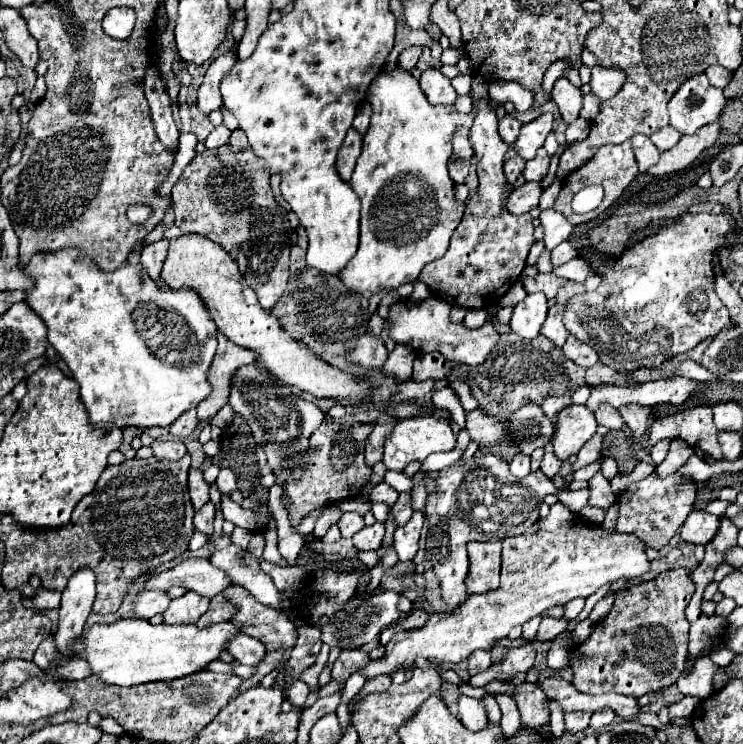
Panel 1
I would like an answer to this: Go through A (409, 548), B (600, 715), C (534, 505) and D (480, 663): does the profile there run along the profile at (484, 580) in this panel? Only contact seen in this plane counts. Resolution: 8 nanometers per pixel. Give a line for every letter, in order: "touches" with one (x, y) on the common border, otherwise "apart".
A: apart
B: apart
C: touches (468, 564)
D: apart

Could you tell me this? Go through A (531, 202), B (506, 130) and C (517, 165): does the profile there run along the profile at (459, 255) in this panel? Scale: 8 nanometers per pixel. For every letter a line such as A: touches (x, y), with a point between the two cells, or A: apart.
A: touches (509, 210)
B: touches (499, 134)
C: touches (505, 174)

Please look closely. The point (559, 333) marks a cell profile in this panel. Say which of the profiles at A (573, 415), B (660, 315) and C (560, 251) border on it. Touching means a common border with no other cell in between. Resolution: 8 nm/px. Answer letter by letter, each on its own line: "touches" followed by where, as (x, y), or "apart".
A: apart
B: touches (563, 320)
C: apart

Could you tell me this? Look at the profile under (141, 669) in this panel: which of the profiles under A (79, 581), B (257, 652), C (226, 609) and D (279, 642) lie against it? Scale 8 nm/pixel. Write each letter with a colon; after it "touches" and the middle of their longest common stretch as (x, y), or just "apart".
A: touches (72, 643)
B: touches (230, 639)
C: touches (211, 624)
D: touches (237, 625)

